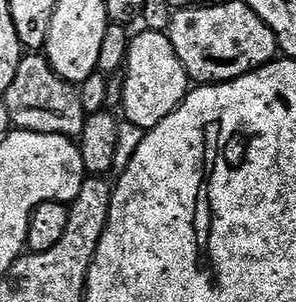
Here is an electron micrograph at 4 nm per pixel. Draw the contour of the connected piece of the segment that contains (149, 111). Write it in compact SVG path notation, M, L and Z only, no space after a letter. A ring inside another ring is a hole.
M166 31L132 35L127 45L126 70L122 115L133 122L133 126L144 130L156 128L162 120L169 118L169 114L173 114L177 106L181 106L193 84L181 58L177 58L177 50L173 50L173 42Z

